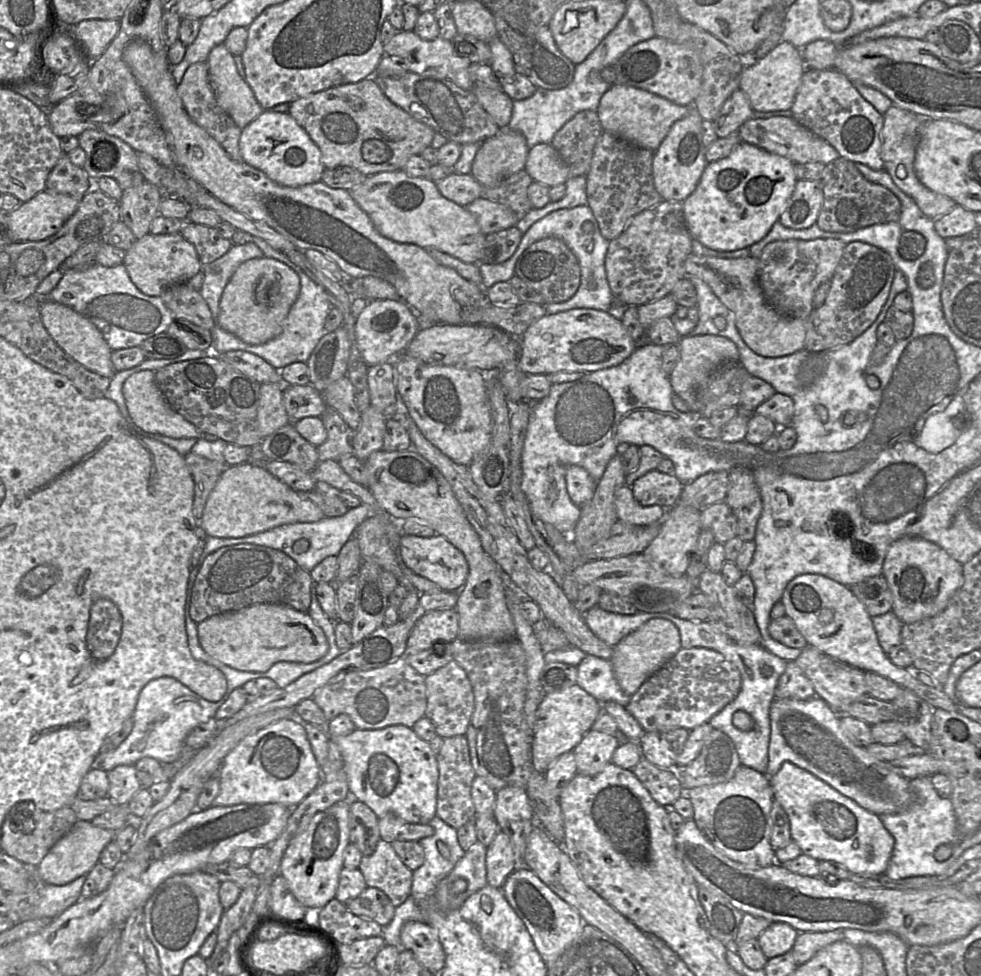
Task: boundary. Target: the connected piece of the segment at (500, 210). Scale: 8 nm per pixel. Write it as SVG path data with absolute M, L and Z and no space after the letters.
M479 197L465 207L475 217L484 235L516 226L516 214L507 206Z

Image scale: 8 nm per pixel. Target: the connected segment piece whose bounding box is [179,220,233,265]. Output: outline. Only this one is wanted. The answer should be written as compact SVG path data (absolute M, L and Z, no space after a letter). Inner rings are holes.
M183 220L179 233L193 244L202 265L220 258L233 245L231 240L221 237L214 227L195 224L188 220Z

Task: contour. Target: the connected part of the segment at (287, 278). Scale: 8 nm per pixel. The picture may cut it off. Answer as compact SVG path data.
M254 258L242 263L224 288L219 304L217 325L251 345L263 344L277 337L300 292L297 273L284 263Z

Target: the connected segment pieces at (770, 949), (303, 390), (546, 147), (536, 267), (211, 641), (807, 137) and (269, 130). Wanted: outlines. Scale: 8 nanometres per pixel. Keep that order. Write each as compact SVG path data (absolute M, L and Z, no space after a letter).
M773 922L758 937L759 944L767 959L792 950L798 931L791 925Z
M310 384L286 385L282 392L290 423L306 417L320 417L327 407L321 393Z
M536 144L529 149L524 167L534 182L549 188L565 184L570 177L567 164L550 144Z
M555 237L538 240L524 251L516 262L515 275L541 294L548 304L570 299L580 286L580 266L576 256Z
M260 603L221 613L198 623L197 628L203 650L239 671L266 672L281 661L312 663L329 649L326 635L307 612L281 604Z
M792 117L751 118L740 126L737 135L744 142L783 156L793 163L820 162L827 165L840 157L839 153L828 142L800 125Z
M263 112L245 126L239 138L239 150L242 160L248 165L262 171L275 183L286 187L300 187L321 181L325 170L321 162L321 152L308 133L288 114L288 112Z

